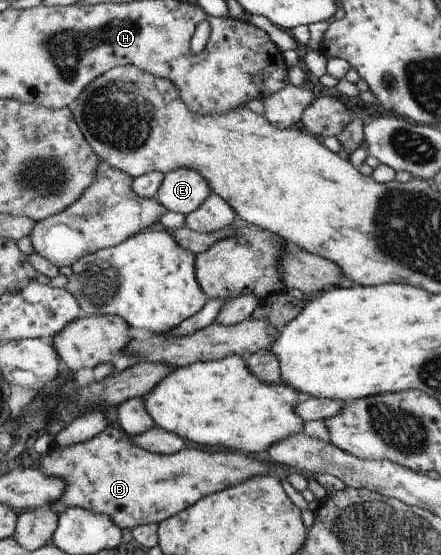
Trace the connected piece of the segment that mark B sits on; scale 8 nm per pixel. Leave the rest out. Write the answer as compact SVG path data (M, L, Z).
M114 426L104 428L96 437L79 444L65 448L56 448L54 445L40 457L38 470L51 476L58 476L65 481L65 492L59 501L50 507L56 513L67 507L86 508L88 511L109 515L120 529L125 527L134 529L136 526L150 522L160 523L207 495L242 483L254 476L271 473L264 460L234 450L214 451L194 446L191 449L182 448L173 454L153 454L136 447L127 439L124 431L119 431Z

